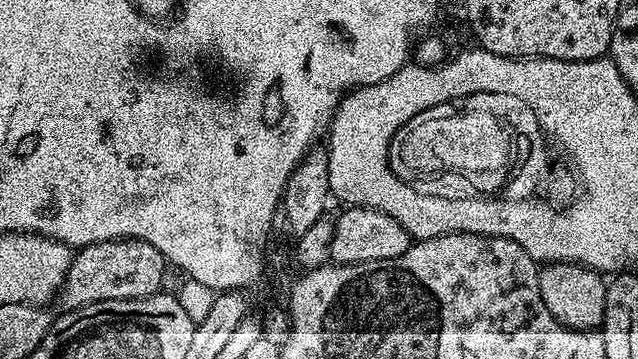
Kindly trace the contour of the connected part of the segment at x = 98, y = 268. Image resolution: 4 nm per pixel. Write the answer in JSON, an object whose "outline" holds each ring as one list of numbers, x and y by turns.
{"outline":[[115,238,105,242,92,242,81,246,75,251,72,264,68,269,68,279,58,295,58,302,64,305,65,311,77,310,80,306,89,306,95,302,110,300,130,300,131,298,150,298,153,294,161,293,164,282,166,263,162,252,154,248,154,244,143,242,137,238]]}

